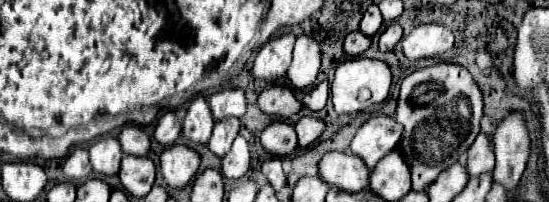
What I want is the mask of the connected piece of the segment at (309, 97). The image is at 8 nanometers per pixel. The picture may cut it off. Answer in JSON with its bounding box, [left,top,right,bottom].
[302,81,328,111]

